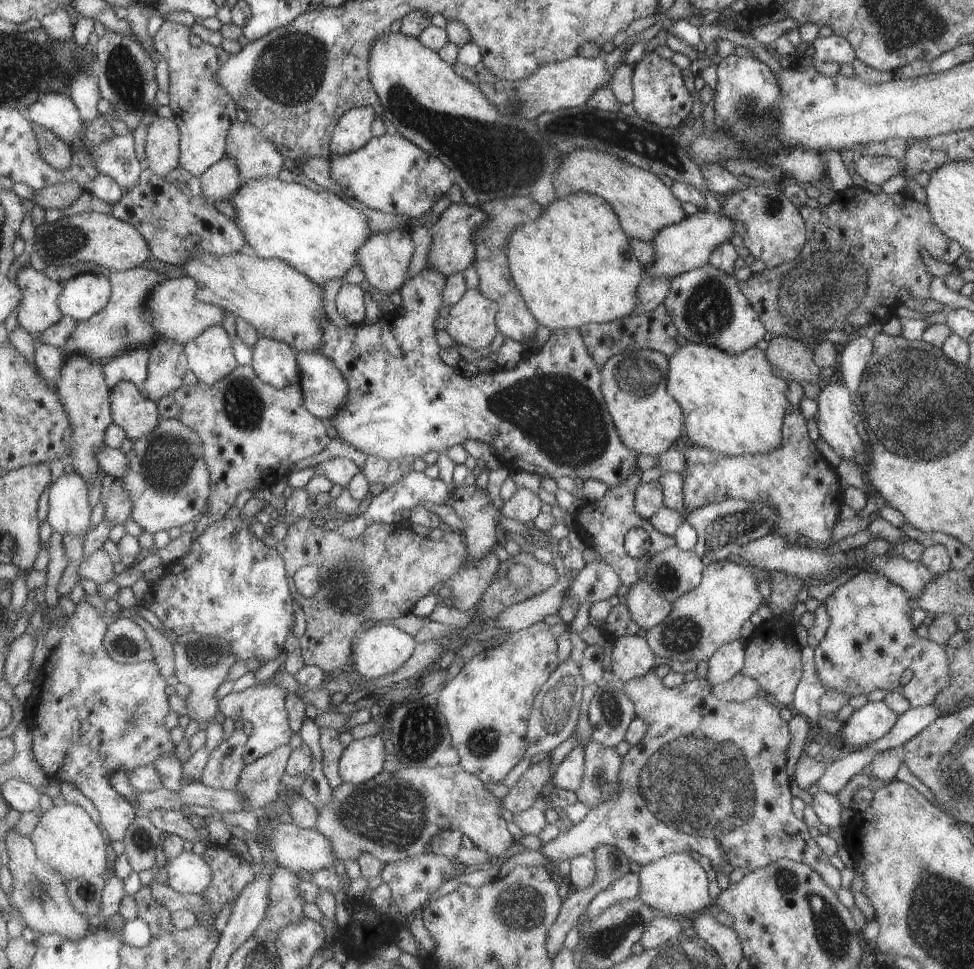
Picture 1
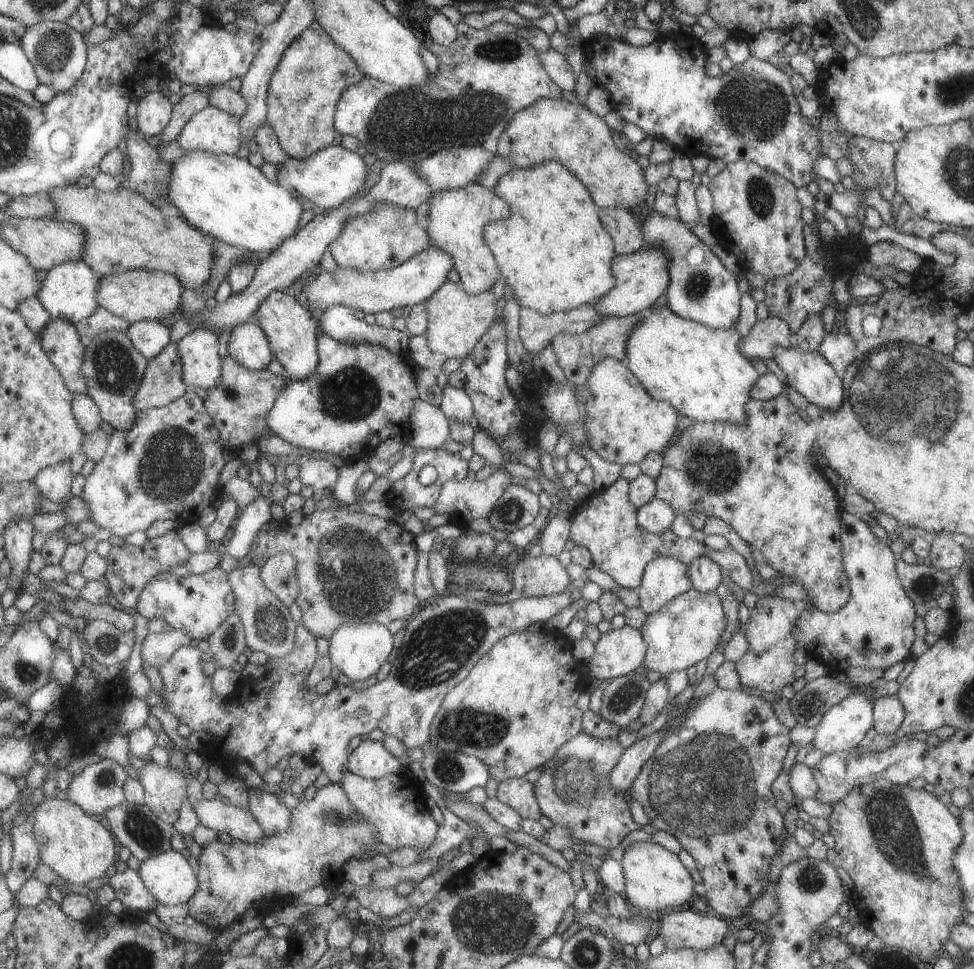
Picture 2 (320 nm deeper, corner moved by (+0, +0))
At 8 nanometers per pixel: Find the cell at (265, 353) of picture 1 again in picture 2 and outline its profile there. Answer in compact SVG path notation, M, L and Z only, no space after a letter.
M244 322L235 325L228 334L226 345L229 356L252 371L267 368L272 352L266 334L258 326Z

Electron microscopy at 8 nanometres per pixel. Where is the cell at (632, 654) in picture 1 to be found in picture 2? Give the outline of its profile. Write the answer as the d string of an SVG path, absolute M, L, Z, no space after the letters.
M628 625L601 633L588 660L587 674L597 682L635 672L646 654L639 629Z

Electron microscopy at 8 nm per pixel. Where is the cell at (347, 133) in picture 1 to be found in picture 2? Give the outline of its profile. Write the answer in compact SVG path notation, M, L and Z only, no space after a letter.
M460 21L456 37L447 45L429 43L429 51L437 59L437 72L430 74L427 84L418 87L396 87L371 78L363 78L342 92L334 112L334 127L340 134L357 138L361 151L373 154L382 163L407 162L413 165L441 149L467 145L492 145L510 124L517 112L539 99L561 99L561 91L541 64L538 52L527 39L515 33L488 33L473 29L468 21Z

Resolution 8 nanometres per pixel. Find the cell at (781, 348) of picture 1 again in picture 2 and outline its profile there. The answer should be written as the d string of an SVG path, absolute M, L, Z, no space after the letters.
M776 316L756 320L746 336L742 336L738 351L747 359L772 358L775 346L787 348L793 344L789 325Z

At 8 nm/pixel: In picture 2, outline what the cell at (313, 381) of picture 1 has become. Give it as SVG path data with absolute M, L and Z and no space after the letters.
M271 291L256 306L254 316L258 327L266 334L270 351L283 367L283 375L288 379L301 380L311 374L318 364L318 323L315 316L287 291Z

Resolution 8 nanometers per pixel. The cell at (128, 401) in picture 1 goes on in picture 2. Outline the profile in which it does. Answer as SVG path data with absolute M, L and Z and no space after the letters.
M109 329L97 333L86 342L86 358L82 375L89 385L88 395L100 406L104 420L115 430L134 427L138 412L134 407L134 396L138 394L146 375L148 358L135 346L128 332Z

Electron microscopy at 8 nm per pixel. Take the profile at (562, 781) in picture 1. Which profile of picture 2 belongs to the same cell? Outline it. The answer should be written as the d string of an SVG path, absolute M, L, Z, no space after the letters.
M579 732L573 739L563 743L554 752L554 755L540 767L539 777L535 780L533 786L536 800L541 805L541 813L552 822L553 826L570 829L570 832L568 832L569 840L585 841L611 849L615 848L629 832L641 831L642 826L631 819L629 807L623 799L623 792L617 794L611 790L609 784L609 774L621 758L622 750L615 737L600 739L589 736L585 732Z

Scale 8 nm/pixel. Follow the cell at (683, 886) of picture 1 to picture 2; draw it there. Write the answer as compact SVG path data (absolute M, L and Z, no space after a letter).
M632 841L620 860L624 876L624 898L639 910L664 914L683 906L693 894L693 880L676 854L651 841Z

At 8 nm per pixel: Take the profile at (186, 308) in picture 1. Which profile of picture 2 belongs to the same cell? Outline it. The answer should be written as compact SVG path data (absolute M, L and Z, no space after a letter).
M143 269L128 270L116 275L102 277L98 286L98 303L109 309L114 315L126 318L131 324L137 321L154 321L169 318L173 312L179 314L182 306L182 296L185 292L183 283L178 276L164 271Z

